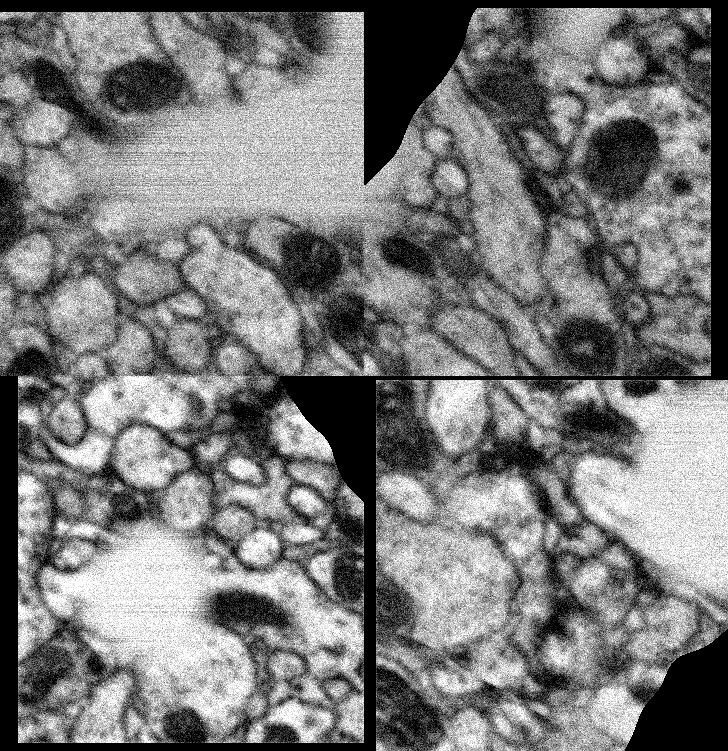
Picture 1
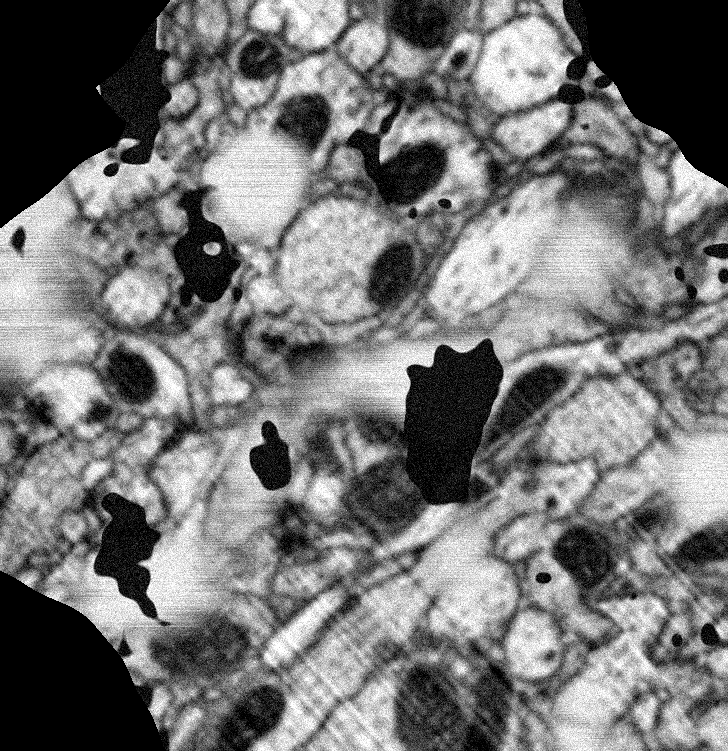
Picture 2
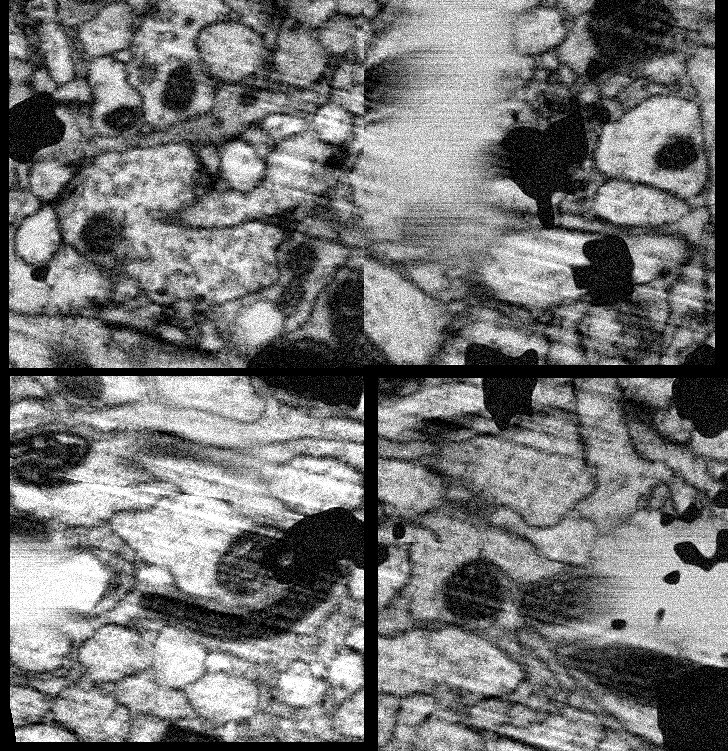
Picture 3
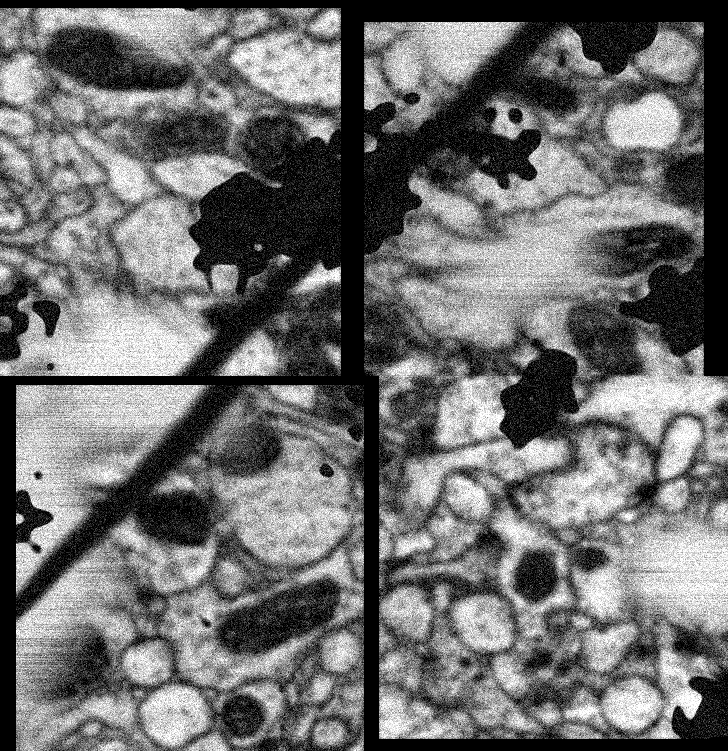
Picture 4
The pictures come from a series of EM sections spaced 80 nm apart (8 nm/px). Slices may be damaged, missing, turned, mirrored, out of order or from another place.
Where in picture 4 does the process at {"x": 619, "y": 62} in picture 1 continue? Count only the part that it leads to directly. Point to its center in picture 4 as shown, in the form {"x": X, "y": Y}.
{"x": 670, "y": 497}

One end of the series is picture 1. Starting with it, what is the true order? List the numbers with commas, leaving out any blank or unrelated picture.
1, 3, 4, 2

